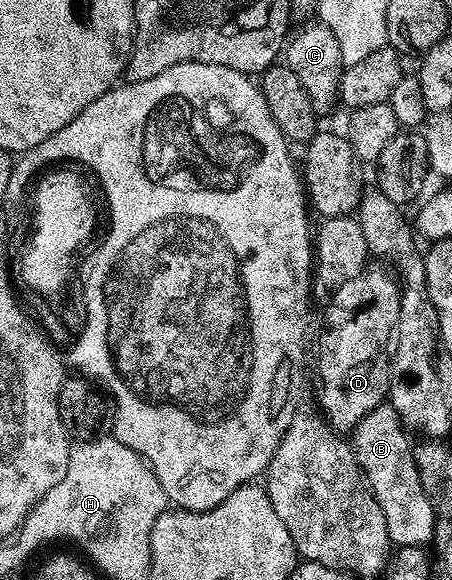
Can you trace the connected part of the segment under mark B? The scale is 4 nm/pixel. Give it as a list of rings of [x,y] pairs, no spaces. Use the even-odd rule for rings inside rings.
[[[383,403],[357,424],[351,434],[351,444],[353,454],[357,456],[357,466],[368,484],[372,500],[376,501],[383,511],[383,519],[387,519],[390,542],[397,547],[425,547],[433,537],[435,514],[423,491],[423,483],[419,479],[419,471],[413,458],[414,442],[409,441],[408,436],[410,437],[410,434],[392,405]]]

